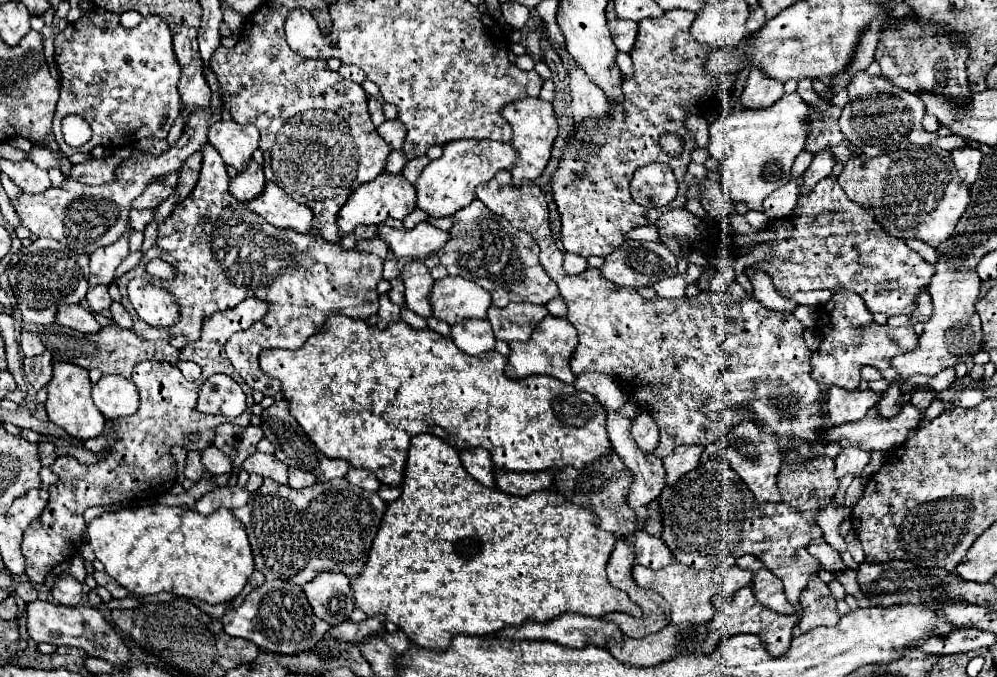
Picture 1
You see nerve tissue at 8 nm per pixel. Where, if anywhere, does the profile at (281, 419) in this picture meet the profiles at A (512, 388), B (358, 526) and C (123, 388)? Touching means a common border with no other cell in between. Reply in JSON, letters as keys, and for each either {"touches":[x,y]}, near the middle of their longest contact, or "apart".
{"A":{"touches":[310,438]},"B":{"touches":[332,479]},"C":"apart"}

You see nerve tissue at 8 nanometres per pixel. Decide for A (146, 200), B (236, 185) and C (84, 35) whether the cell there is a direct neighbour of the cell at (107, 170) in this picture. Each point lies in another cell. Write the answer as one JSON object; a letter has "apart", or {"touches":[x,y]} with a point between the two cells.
{"A":"apart","B":"apart","C":{"touches":[122,147]}}

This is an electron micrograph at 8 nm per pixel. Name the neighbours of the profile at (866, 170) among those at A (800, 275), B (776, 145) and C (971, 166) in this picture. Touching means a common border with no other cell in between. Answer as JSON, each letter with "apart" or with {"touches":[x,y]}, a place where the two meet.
{"A":{"touches":[868,207]},"B":"apart","C":{"touches":[957,171]}}

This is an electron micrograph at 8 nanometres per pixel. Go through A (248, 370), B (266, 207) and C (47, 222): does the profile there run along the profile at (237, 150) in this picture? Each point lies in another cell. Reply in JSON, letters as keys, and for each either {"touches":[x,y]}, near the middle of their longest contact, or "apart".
{"A":{"touches":[218,152]},"B":"apart","C":{"touches":[207,131]}}

